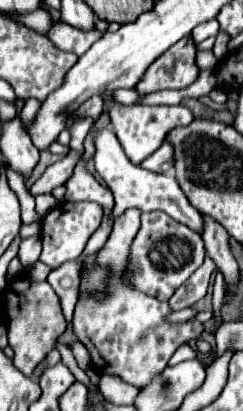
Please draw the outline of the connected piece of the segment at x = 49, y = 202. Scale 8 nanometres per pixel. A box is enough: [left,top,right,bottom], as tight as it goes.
[36,194,59,216]

